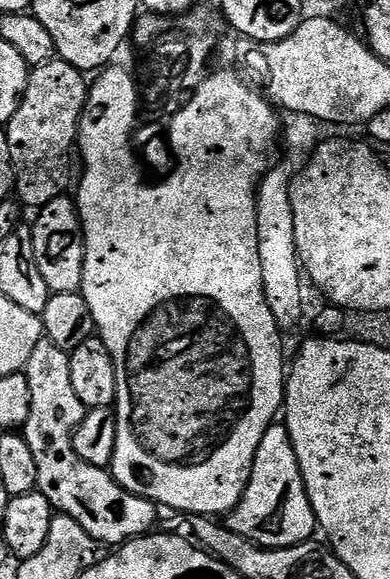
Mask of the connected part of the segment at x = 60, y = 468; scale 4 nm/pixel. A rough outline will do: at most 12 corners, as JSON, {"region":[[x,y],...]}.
{"region":[[47,337],[25,371],[21,433],[38,493],[115,548],[152,533],[157,507],[77,456],[88,409],[70,353]]}

